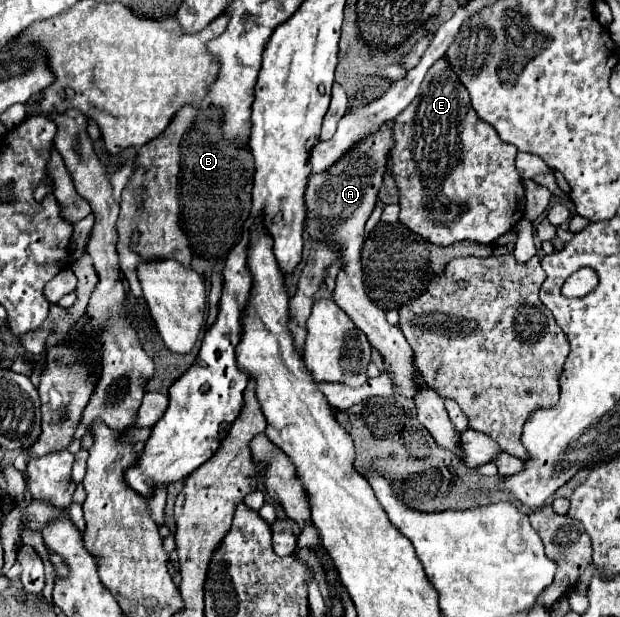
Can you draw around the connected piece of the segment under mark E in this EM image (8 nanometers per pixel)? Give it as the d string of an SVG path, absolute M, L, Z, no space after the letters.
M440 57L428 69L416 99L394 121L396 147L390 161L400 193L400 221L422 239L436 245L450 245L464 239L490 245L524 217L522 179L514 167L518 151L504 143L494 127L476 115L470 105L470 95L458 75L450 69L448 59Z

